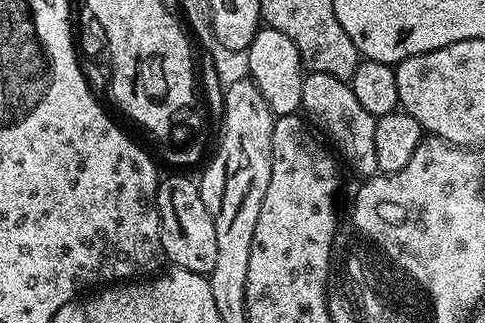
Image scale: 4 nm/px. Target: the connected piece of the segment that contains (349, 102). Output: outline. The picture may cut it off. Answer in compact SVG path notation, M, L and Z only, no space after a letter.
M308 72L302 86L301 109L309 123L336 146L335 151L361 175L362 178L374 176L379 168L375 153L376 117L363 109L355 97L351 85L330 74Z

